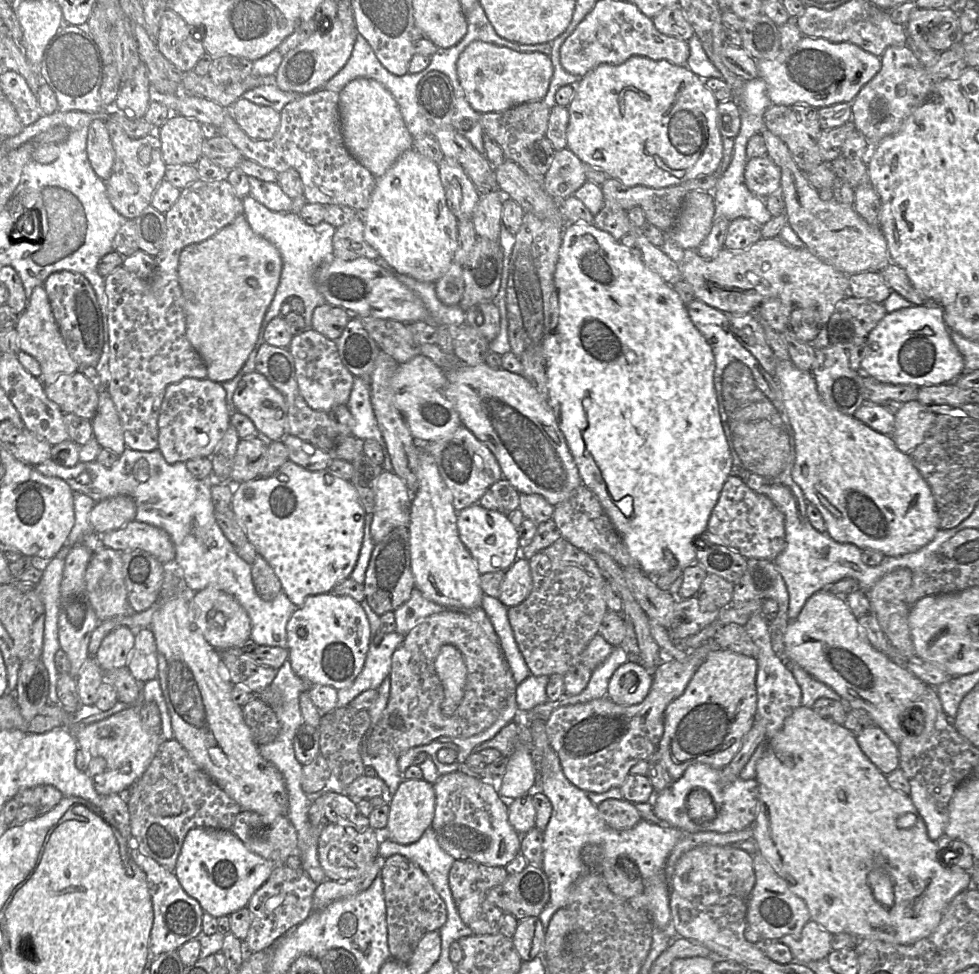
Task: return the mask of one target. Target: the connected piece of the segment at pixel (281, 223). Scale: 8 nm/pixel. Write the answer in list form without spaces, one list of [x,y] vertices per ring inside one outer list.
[[[251,195],[242,199],[244,215],[247,221],[257,235],[270,241],[280,252],[282,258],[282,272],[279,285],[271,305],[269,306],[264,320],[262,322],[259,336],[253,351],[240,372],[230,381],[222,384],[226,391],[226,401],[228,409],[232,409],[233,395],[240,380],[251,372],[255,371],[256,357],[260,347],[264,342],[264,332],[268,324],[280,316],[281,306],[292,296],[302,299],[305,306],[304,320],[306,329],[312,327],[313,311],[316,307],[325,304],[325,299],[315,284],[315,273],[324,264],[330,263],[335,257],[333,255],[332,239],[336,228],[327,222],[321,222],[317,225],[307,224],[298,214],[293,212],[274,212],[255,200]]]

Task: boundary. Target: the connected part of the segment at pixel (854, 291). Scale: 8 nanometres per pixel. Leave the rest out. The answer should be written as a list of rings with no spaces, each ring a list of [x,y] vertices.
[[[863,271],[848,276],[850,294],[856,298],[883,303],[891,289],[878,271]]]

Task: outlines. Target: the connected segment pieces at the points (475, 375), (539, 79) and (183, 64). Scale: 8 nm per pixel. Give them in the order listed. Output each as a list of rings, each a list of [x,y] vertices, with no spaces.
[[[485,362],[476,366],[460,364],[445,372],[447,386],[444,394],[454,404],[462,425],[491,450],[503,478],[520,494],[540,494],[555,506],[569,499],[583,484],[547,398],[542,397],[526,378],[503,368],[491,368]]]
[[[474,41],[457,61],[457,75],[466,99],[479,113],[502,112],[544,99],[554,72],[550,56],[541,52],[517,52],[484,41]]]
[[[171,8],[161,17],[156,44],[163,56],[181,72],[193,70],[205,53],[202,41],[198,40],[203,34],[196,28]]]

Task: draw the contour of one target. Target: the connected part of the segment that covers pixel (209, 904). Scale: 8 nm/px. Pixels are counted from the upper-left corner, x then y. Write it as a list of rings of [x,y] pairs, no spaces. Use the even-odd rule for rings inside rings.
[[[192,828],[185,836],[174,874],[204,912],[219,918],[247,907],[253,894],[279,866],[248,850],[230,830]]]

